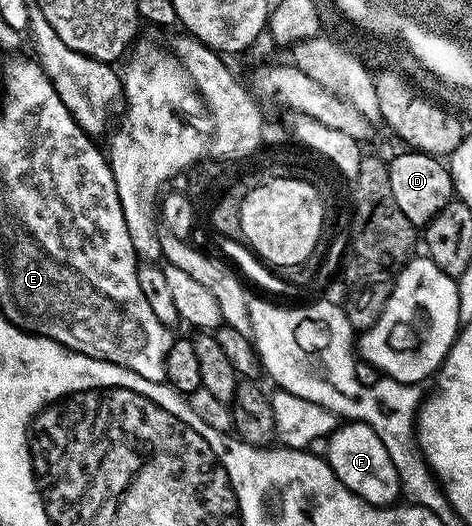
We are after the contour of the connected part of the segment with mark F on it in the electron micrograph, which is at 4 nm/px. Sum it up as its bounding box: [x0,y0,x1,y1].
[326,420,402,507]

